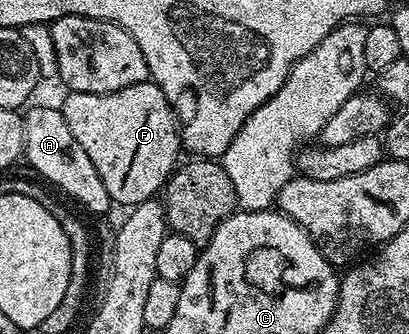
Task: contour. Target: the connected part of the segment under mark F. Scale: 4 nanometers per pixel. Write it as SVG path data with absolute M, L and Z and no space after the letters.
M146 81L139 85L131 85L127 89L119 89L115 93L79 93L69 91L66 99L59 103L59 109L71 129L75 141L83 145L83 153L91 157L91 165L95 165L95 173L107 185L107 193L114 204L129 203L136 205L154 198L169 182L170 175L178 166L177 154L182 154L181 133L173 107L163 97L163 89L154 81Z

